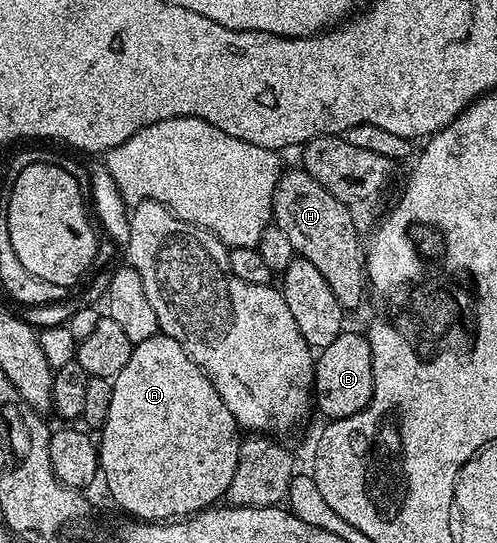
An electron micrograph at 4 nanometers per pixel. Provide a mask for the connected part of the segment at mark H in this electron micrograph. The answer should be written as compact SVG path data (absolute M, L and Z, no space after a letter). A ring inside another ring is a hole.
M301 168L283 169L272 196L273 225L279 226L288 240L292 240L295 255L319 270L320 276L336 296L343 311L350 312L368 294L368 279L364 269L364 242L358 239L358 226L347 203L336 200L328 188L324 188Z

